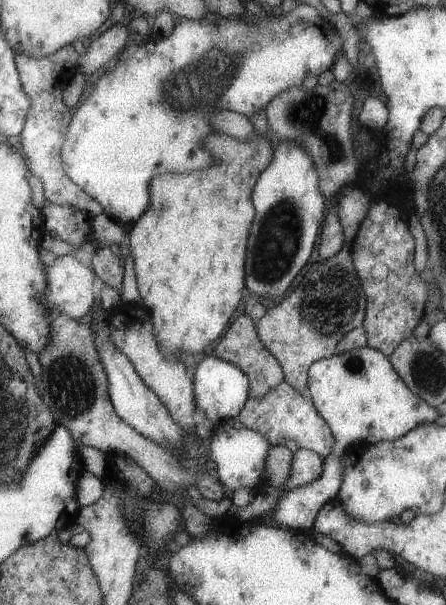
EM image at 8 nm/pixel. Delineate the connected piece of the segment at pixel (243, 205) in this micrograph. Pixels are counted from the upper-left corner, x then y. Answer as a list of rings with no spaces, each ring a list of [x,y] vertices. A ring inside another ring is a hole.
[[[255,130],[244,141],[212,133],[202,141],[202,147],[218,159],[214,167],[210,165],[208,169],[190,173],[156,175],[150,179],[150,207],[144,211],[142,219],[132,223],[127,235],[141,306],[148,309],[155,339],[167,356],[179,359],[180,350],[193,355],[202,353],[216,337],[224,334],[232,319],[232,311],[243,299],[240,291],[245,284],[246,235],[255,217],[250,193],[273,157],[274,150],[268,143],[267,136]]]

